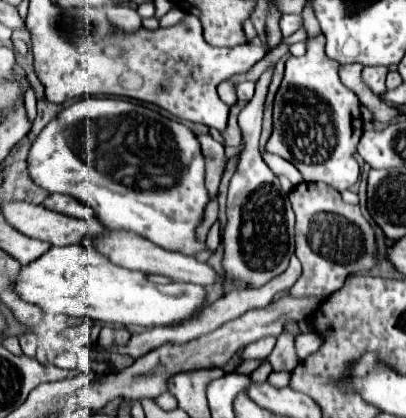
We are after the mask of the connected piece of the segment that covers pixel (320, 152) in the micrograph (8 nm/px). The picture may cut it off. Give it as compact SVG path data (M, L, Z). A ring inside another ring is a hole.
M319 35L307 41L307 53L303 57L289 57L285 63L285 77L275 97L273 107L273 135L267 141L267 151L275 153L289 163L293 163L303 179L309 181L323 181L337 191L345 191L359 179L359 163L355 161L357 143L363 135L363 121L359 113L359 99L357 95L347 89L339 81L339 61L333 61L325 55L325 37Z

